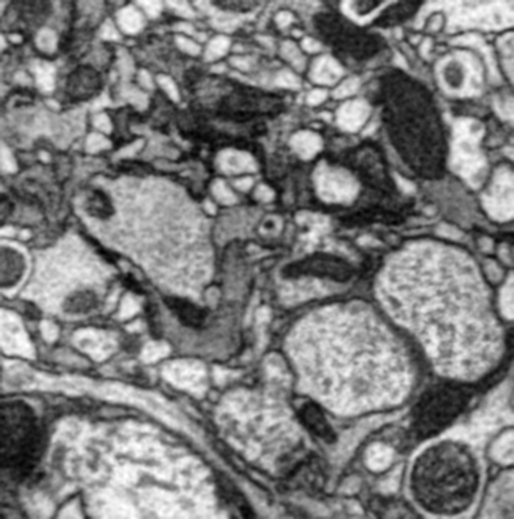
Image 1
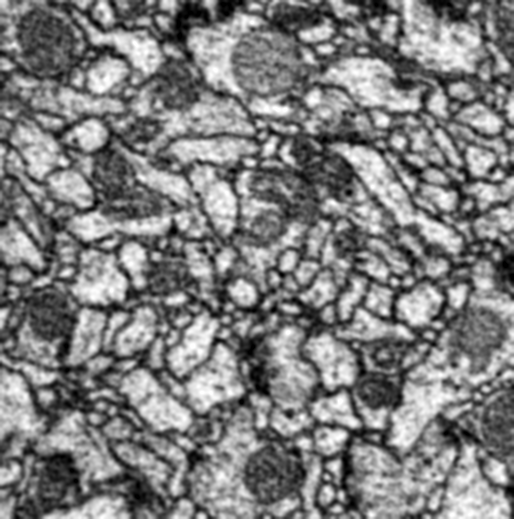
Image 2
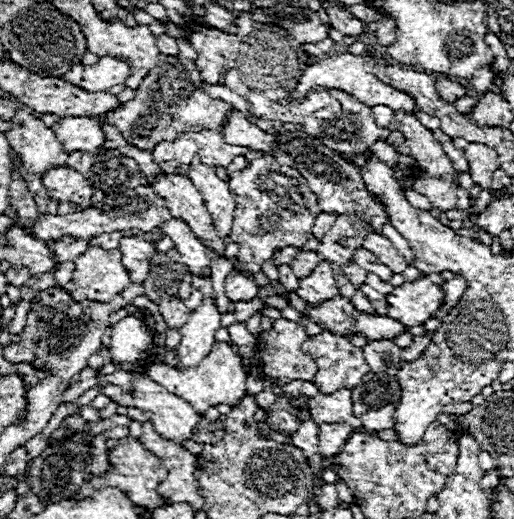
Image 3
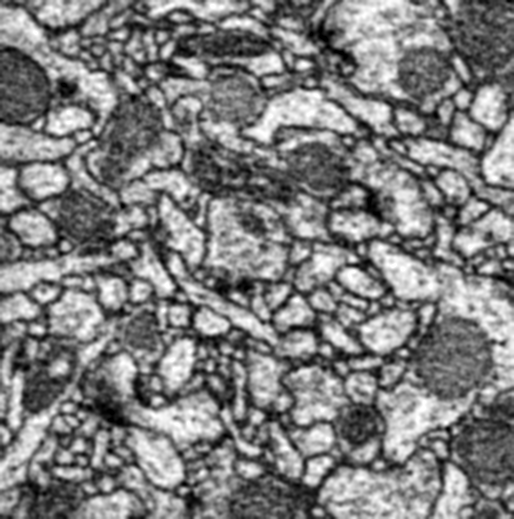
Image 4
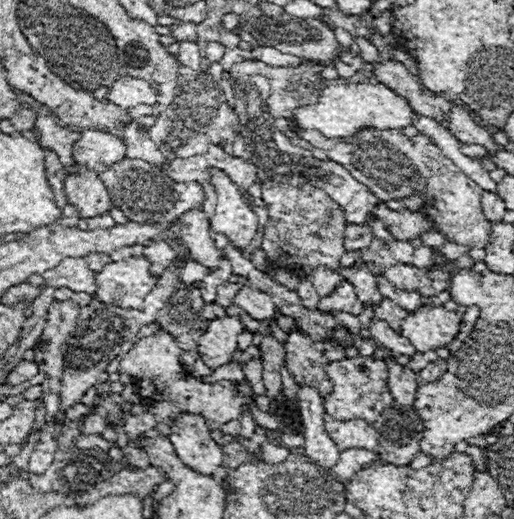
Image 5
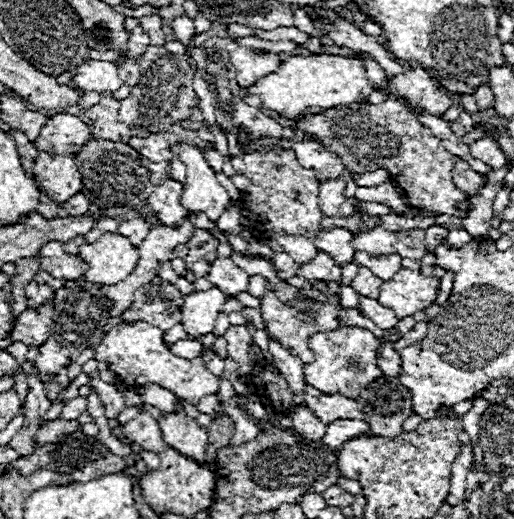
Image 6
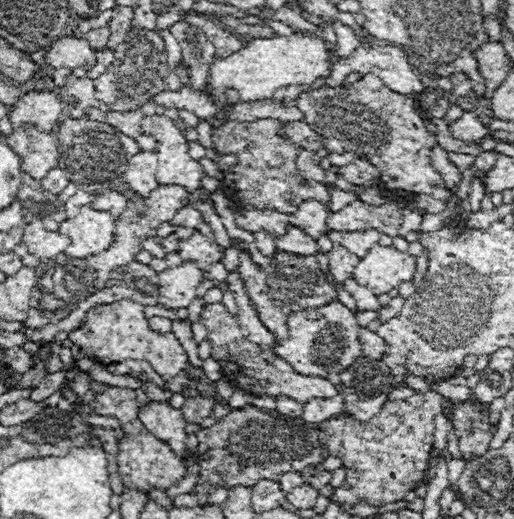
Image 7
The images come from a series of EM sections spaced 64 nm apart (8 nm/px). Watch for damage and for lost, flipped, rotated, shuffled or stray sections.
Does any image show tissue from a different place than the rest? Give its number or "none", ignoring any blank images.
1

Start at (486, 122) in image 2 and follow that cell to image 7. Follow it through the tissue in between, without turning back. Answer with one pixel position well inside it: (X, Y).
(494, 64)

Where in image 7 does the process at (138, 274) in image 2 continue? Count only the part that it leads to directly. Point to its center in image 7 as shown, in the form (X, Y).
(113, 202)

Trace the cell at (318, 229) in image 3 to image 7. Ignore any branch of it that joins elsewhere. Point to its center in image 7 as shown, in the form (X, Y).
(308, 164)

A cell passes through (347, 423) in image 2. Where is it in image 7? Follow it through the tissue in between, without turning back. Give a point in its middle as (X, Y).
(242, 362)

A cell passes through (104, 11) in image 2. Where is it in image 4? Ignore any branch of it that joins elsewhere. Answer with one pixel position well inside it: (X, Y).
(68, 43)

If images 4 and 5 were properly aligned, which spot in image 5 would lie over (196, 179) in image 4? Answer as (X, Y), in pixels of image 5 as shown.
(256, 163)

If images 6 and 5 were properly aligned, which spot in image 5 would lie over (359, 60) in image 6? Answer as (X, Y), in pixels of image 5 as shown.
(392, 90)

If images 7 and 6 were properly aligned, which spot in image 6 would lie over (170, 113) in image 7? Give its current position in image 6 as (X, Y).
(192, 135)

